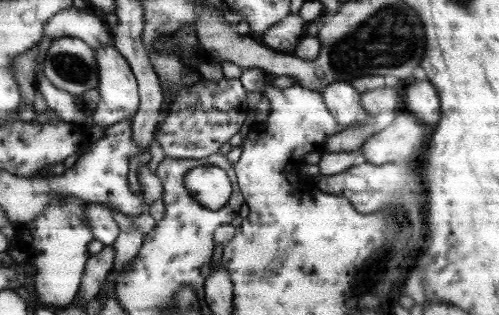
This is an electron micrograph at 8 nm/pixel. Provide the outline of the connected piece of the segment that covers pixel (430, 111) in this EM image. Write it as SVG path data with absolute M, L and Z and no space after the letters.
M414 80L406 83L406 107L416 119L419 119L429 128L438 125L442 114L442 102L439 92L430 80Z

